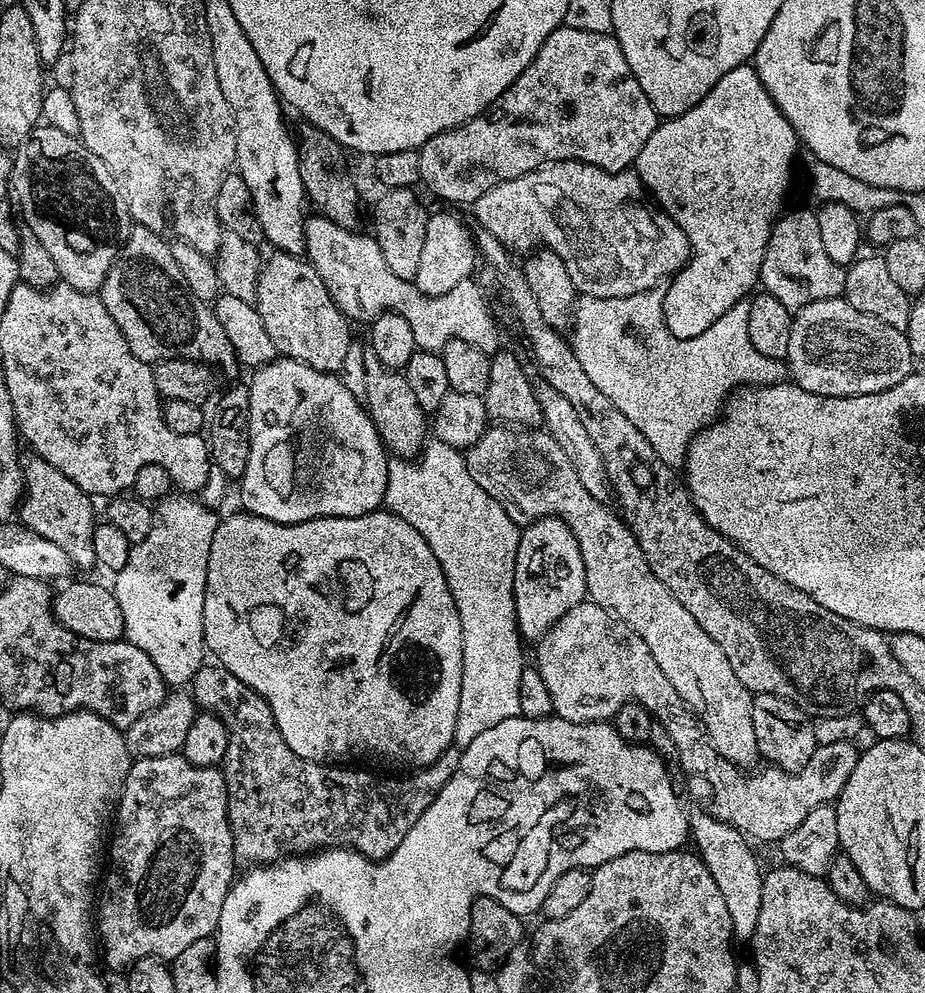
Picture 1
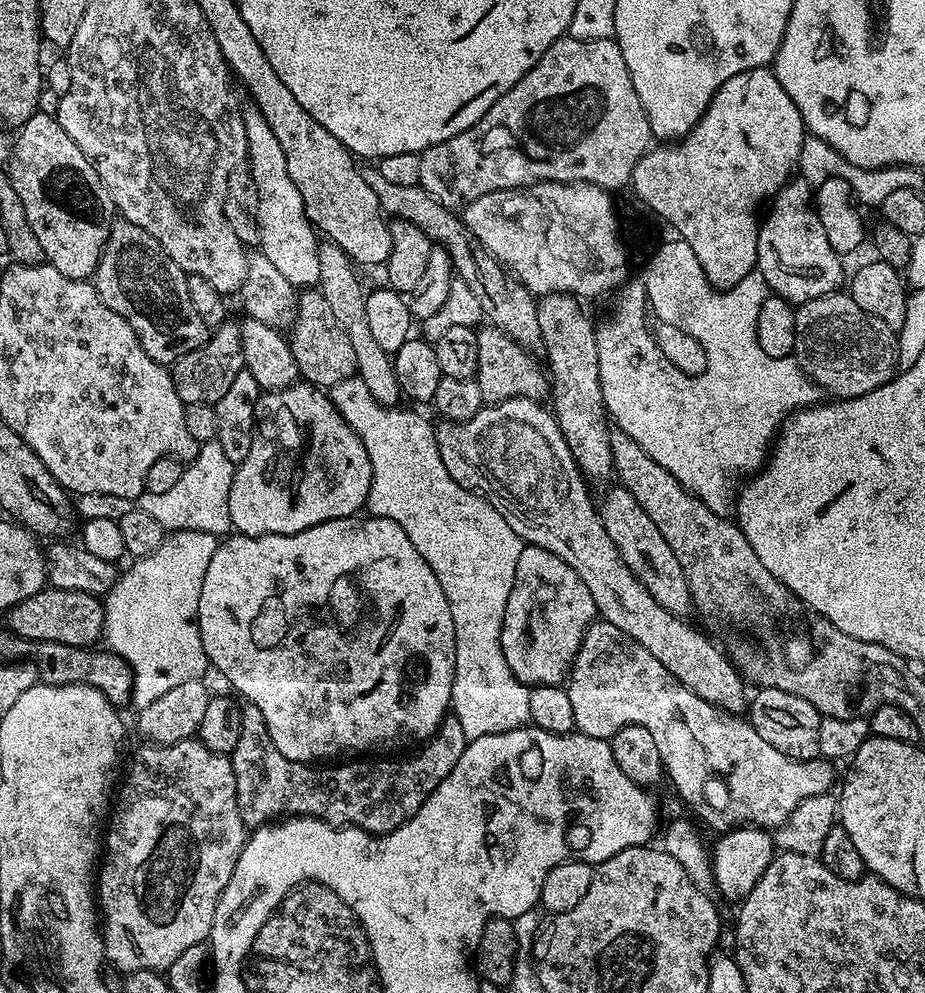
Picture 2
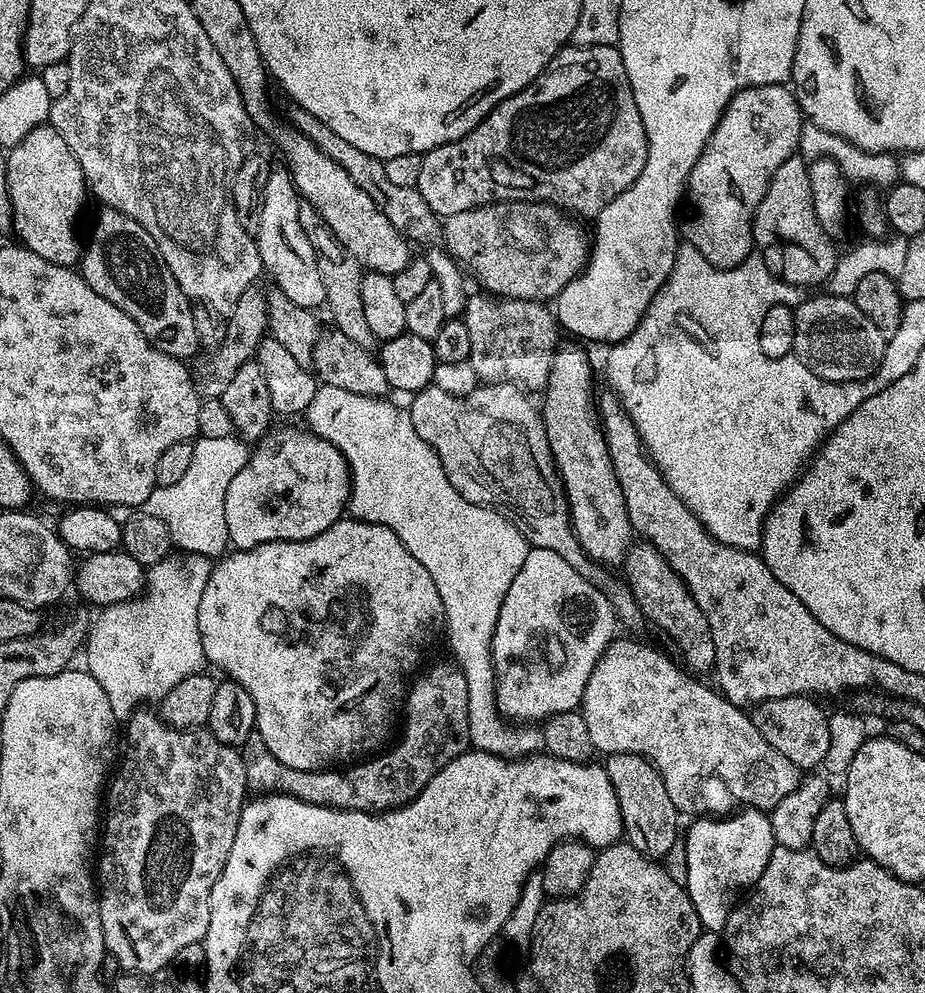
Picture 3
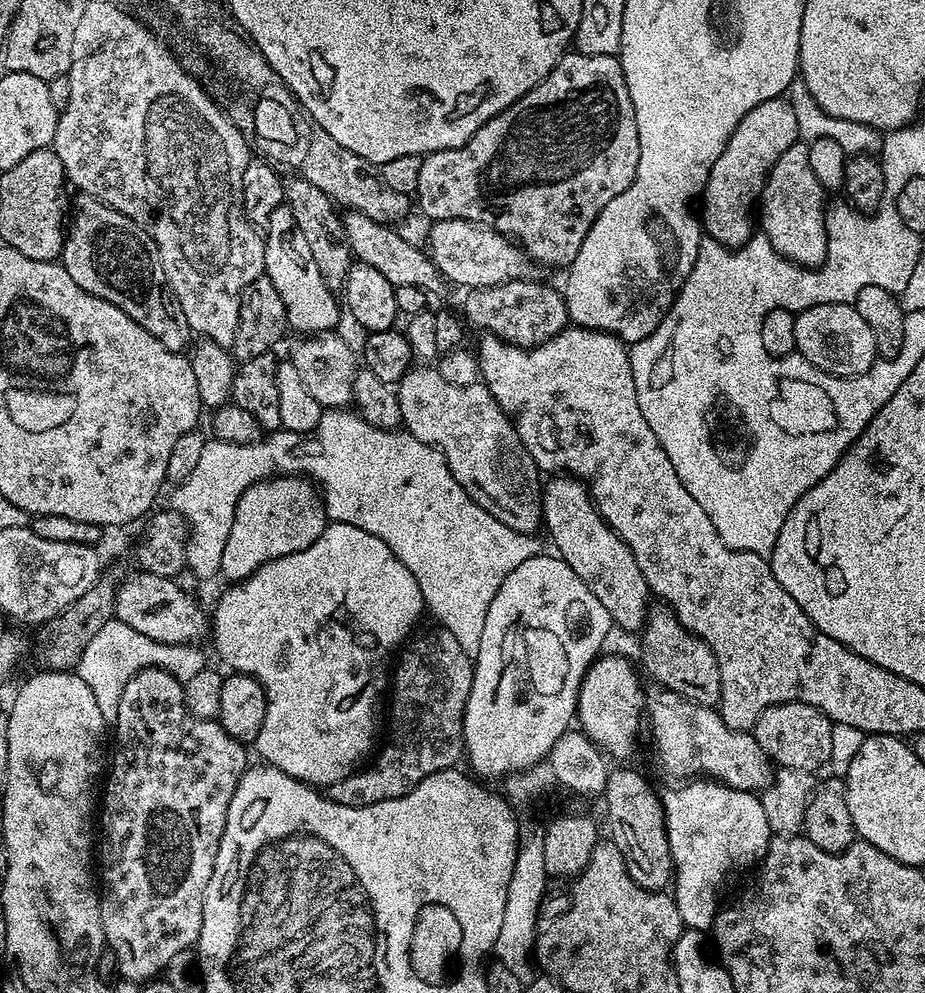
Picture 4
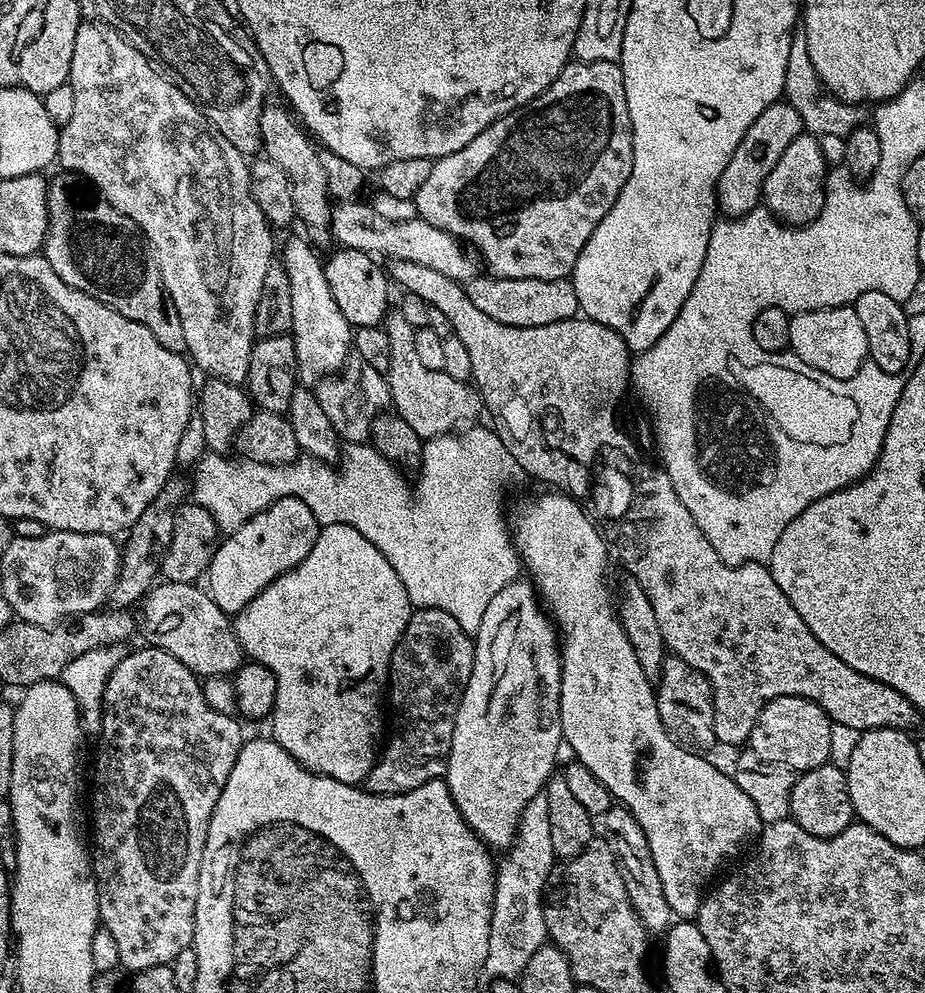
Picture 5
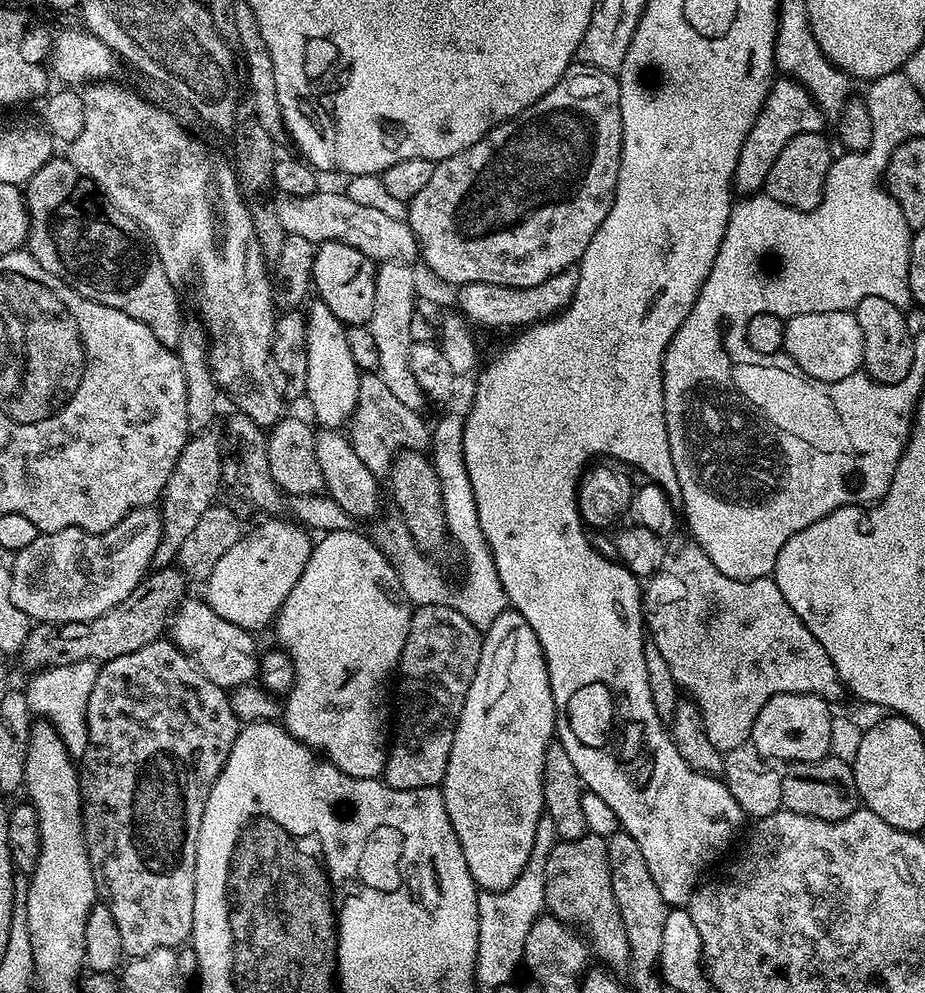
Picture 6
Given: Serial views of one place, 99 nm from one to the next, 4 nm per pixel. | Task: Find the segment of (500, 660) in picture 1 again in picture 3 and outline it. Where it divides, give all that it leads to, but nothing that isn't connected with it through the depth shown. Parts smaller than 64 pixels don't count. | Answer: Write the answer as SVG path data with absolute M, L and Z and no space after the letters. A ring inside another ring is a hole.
M327 386L326 394L328 397L325 400L323 391L318 390L314 394L314 399L310 402L306 413L307 427L314 435L321 436L323 440L329 440L348 459L348 467L352 477L352 493L348 496L347 511L357 520L365 520L368 524L385 524L387 528L394 530L394 534L398 534L402 546L406 546L406 550L410 550L410 554L414 554L414 558L418 558L418 562L422 562L422 566L426 566L426 570L430 570L430 578L434 578L434 586L438 586L438 598L442 598L442 606L444 607L442 616L445 621L448 619L448 644L452 647L450 656L454 663L460 667L462 674L466 674L466 706L468 707L468 721L470 722L469 745L475 751L490 752L495 756L505 758L523 758L529 754L539 753L544 747L543 731L536 726L517 726L501 716L496 708L496 675L492 666L492 635L498 618L498 610L510 582L514 580L514 574L518 574L522 562L526 562L526 554L530 547L528 539L495 508L489 508L482 504L472 504L466 498L462 498L462 494L458 494L458 490L454 490L454 486L442 470L442 462L436 451L426 442L422 442L422 438L418 438L418 430L414 430L414 426L410 422L407 407L401 406L399 408L398 405L391 404L391 399L388 398L354 394L350 390L342 390L342 386Z

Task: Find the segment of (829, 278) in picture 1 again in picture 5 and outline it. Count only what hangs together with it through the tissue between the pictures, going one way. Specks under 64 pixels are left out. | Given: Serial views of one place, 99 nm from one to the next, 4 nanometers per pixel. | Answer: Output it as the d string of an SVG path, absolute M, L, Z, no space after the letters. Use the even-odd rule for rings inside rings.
M801 134L782 150L782 158L774 162L774 170L764 179L763 207L777 220L789 226L807 226L811 220L820 217L824 205L824 182L826 163L819 139L811 134Z

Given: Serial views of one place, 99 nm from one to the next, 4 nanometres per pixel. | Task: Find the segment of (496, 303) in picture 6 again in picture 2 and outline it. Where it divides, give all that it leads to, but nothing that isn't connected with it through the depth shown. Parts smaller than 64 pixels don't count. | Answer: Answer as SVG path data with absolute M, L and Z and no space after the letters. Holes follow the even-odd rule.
M481 327L477 331L476 337L478 338L478 370L474 379L478 390L482 390L485 405L501 404L515 396L525 396L541 402L549 399L549 377L542 364L536 361L537 357L533 353L526 351L521 344L506 335L501 328Z

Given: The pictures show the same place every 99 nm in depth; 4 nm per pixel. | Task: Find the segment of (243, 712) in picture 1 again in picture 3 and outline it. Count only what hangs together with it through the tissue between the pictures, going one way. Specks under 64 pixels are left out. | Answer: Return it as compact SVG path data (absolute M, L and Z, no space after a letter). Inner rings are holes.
M448 658L422 668L419 669L420 677L413 684L411 681L402 704L403 715L404 712L408 715L408 721L397 748L381 751L343 770L303 772L278 762L260 739L253 738L242 746L249 785L253 789L265 788L263 791L268 794L297 796L307 804L323 804L325 808L343 808L350 812L386 812L411 802L441 766L470 748L466 674L462 674L460 667Z

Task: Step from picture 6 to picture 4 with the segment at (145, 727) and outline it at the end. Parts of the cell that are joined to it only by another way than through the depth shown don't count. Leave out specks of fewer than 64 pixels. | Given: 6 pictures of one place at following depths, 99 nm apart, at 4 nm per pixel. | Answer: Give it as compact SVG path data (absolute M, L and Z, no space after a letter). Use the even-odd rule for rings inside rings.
M144 668L130 678L118 702L118 714L114 721L116 727L116 757L111 757L106 779L102 784L102 816L104 812L104 849L98 852L98 892L100 897L100 917L104 927L104 939L107 947L115 952L121 961L132 959L138 967L144 968L148 960L160 966L167 966L170 958L182 950L192 948L199 941L202 930L202 902L206 894L206 886L210 882L210 874L216 865L218 846L222 842L222 834L226 826L226 814L230 802L234 798L234 790L244 777L250 761L245 745L238 743L230 734L222 730L216 720L200 720L189 712L184 705L184 686L181 681L169 672L161 672L159 668Z

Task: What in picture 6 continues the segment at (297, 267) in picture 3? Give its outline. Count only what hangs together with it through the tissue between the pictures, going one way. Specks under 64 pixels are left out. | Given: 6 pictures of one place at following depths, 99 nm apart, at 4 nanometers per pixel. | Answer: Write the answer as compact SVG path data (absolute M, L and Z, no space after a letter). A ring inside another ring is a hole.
M319 302L310 304L306 308L306 400L312 403L317 425L340 430L352 419L352 411L356 408L360 393L362 373L350 354L343 322L330 314L330 306Z

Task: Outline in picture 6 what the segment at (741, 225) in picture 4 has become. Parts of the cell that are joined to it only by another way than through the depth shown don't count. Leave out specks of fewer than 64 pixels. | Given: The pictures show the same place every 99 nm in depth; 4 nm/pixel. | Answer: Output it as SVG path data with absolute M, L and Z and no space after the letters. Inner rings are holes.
M791 78L773 79L771 89L750 130L746 142L742 142L742 154L738 154L738 166L734 166L732 187L740 194L756 194L763 189L766 174L774 166L774 158L782 154L782 146L803 132L823 133L826 117L816 105L815 99L798 81Z

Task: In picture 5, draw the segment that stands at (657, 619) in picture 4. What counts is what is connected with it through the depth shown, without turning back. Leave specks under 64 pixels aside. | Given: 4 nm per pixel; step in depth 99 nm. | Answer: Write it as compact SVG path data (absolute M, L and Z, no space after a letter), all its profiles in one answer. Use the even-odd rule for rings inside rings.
M669 655L660 671L660 679L655 681L654 691L662 726L677 744L700 754L707 753L707 748L717 747L712 687L702 673L678 657Z

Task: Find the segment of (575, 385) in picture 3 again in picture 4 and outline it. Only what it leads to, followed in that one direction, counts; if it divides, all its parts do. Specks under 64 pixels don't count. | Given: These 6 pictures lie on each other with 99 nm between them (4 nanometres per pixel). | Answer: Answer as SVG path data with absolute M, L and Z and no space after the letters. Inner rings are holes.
M556 474L549 480L552 481L549 484L547 481L542 488L542 522L546 528L548 526L548 532L552 535L552 544L557 548L553 549L560 559L568 563L570 570L574 570L574 574L578 574L578 578L582 578L582 582L590 586L594 598L598 598L598 602L606 606L606 614L610 614L612 623L617 629L639 633L648 616L650 593L646 578L642 578L642 570L638 570L638 562L634 562L630 546L626 546L623 538L600 515L592 499L589 485L583 479L571 474Z

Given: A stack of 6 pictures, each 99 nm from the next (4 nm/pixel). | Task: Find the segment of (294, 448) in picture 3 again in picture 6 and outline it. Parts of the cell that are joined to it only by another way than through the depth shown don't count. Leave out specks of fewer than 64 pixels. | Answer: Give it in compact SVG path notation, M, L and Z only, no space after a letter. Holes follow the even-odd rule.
M276 518L265 519L268 521L253 532L245 531L240 540L218 558L218 566L214 566L214 574L210 574L206 582L206 599L214 614L226 618L226 622L234 622L234 626L249 630L264 628L267 624L269 627L286 600L286 594L294 590L298 578L302 578L302 570L306 570L313 537L308 537L309 533L299 523L287 524L284 520L272 519Z

